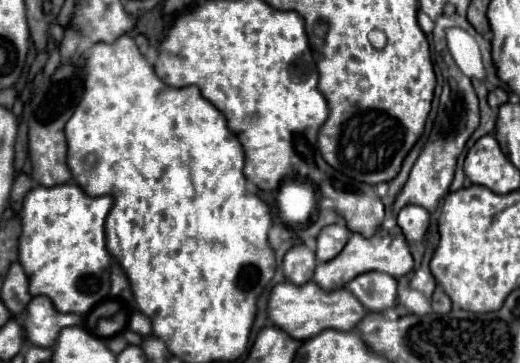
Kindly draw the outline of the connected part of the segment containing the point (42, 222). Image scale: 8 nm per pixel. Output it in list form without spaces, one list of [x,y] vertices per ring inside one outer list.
[[[76,183],[56,187],[34,187],[28,191],[22,207],[22,233],[20,233],[20,263],[30,279],[30,293],[48,297],[60,313],[86,315],[92,307],[110,297],[110,253],[106,249],[104,223],[112,209],[110,195],[90,197]]]

